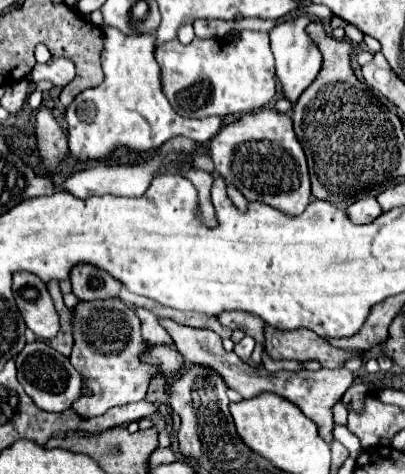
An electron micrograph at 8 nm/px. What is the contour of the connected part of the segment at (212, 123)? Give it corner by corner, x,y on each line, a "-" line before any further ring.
106,29
102,70
104,83
82,91
66,107
70,155
82,163
104,161
116,149
146,153
158,149
164,141
176,135
186,135
194,141
206,143
222,127
222,117
218,115
206,119
186,119
172,109
160,87
160,67
154,59
154,35
124,37
116,29

